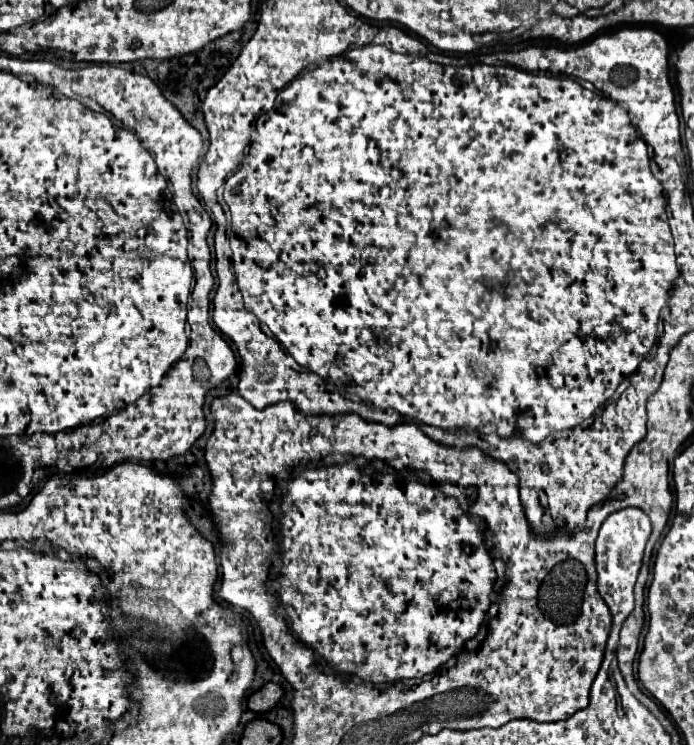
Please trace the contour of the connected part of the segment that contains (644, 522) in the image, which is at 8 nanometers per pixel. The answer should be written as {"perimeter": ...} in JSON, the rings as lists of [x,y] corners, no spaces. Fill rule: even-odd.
{"perimeter":[[[624,508],[614,514],[610,514],[598,534],[596,540],[595,564],[597,570],[597,588],[602,594],[604,602],[608,604],[612,612],[612,632],[608,638],[608,650],[618,648],[618,634],[624,624],[624,620],[630,616],[634,610],[634,582],[636,582],[636,570],[642,566],[642,554],[644,546],[650,538],[652,532],[652,522],[646,512],[640,508]]]}

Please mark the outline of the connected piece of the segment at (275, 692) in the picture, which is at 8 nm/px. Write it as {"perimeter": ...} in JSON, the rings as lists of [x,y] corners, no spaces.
{"perimeter":[[[268,682],[248,698],[248,708],[254,712],[268,712],[278,704],[282,696],[284,696],[284,688],[280,684]]]}

